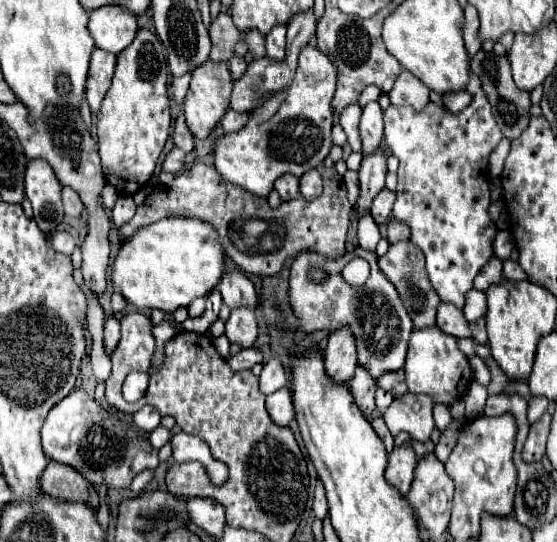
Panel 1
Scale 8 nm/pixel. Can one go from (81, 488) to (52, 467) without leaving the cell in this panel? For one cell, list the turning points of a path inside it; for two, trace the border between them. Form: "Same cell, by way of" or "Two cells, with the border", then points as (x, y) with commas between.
Same cell, by way of (68, 478)

